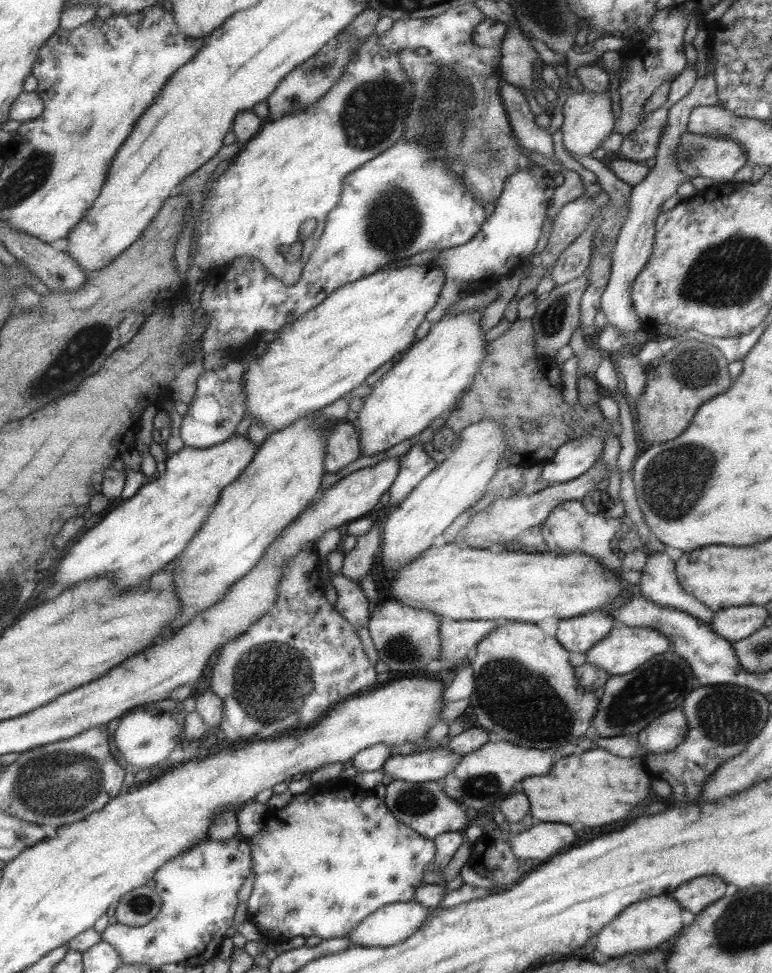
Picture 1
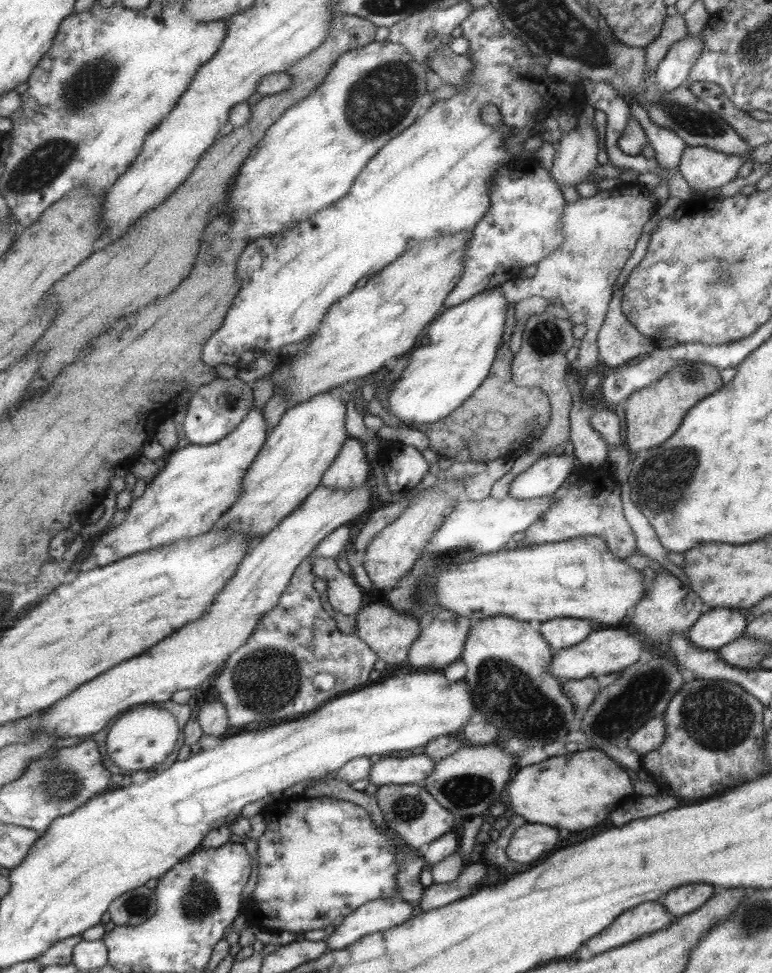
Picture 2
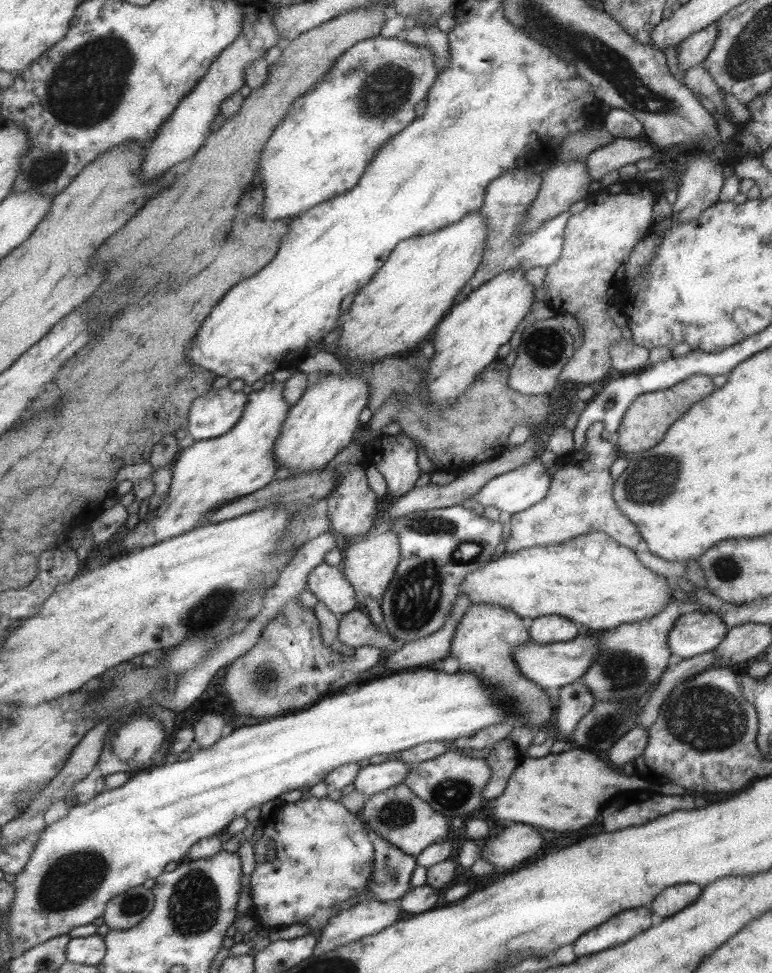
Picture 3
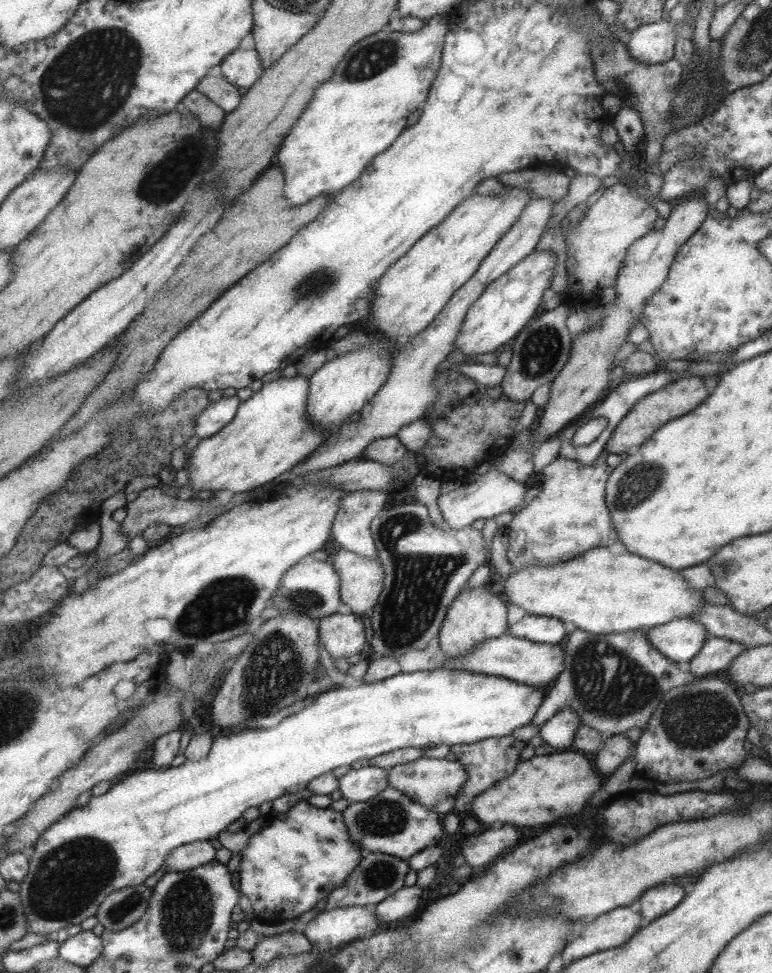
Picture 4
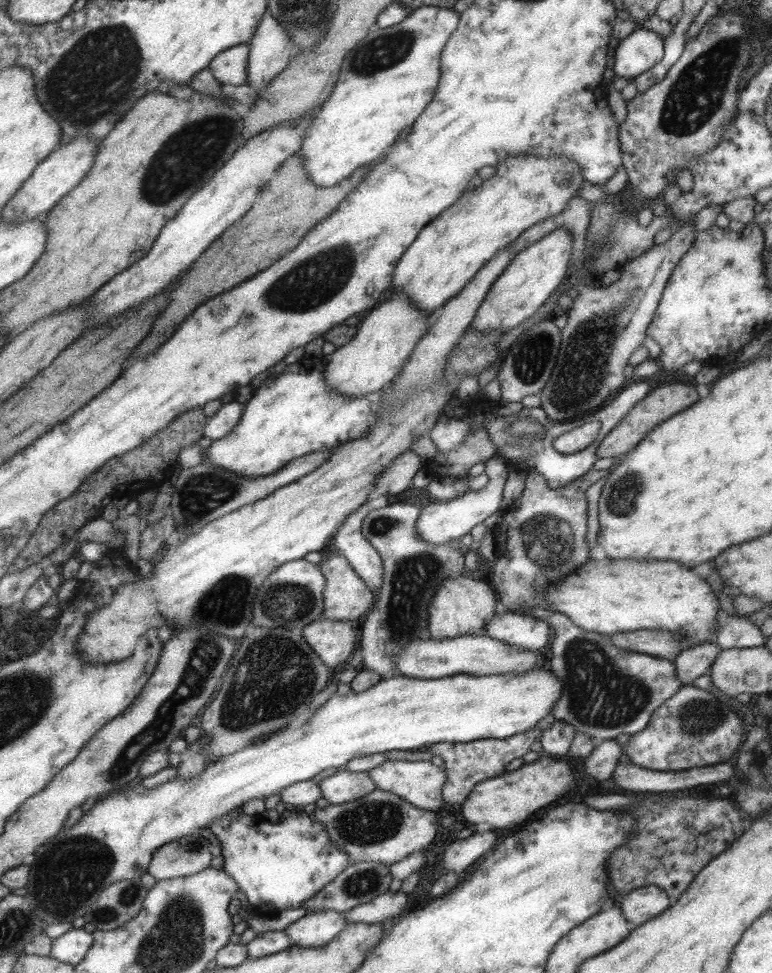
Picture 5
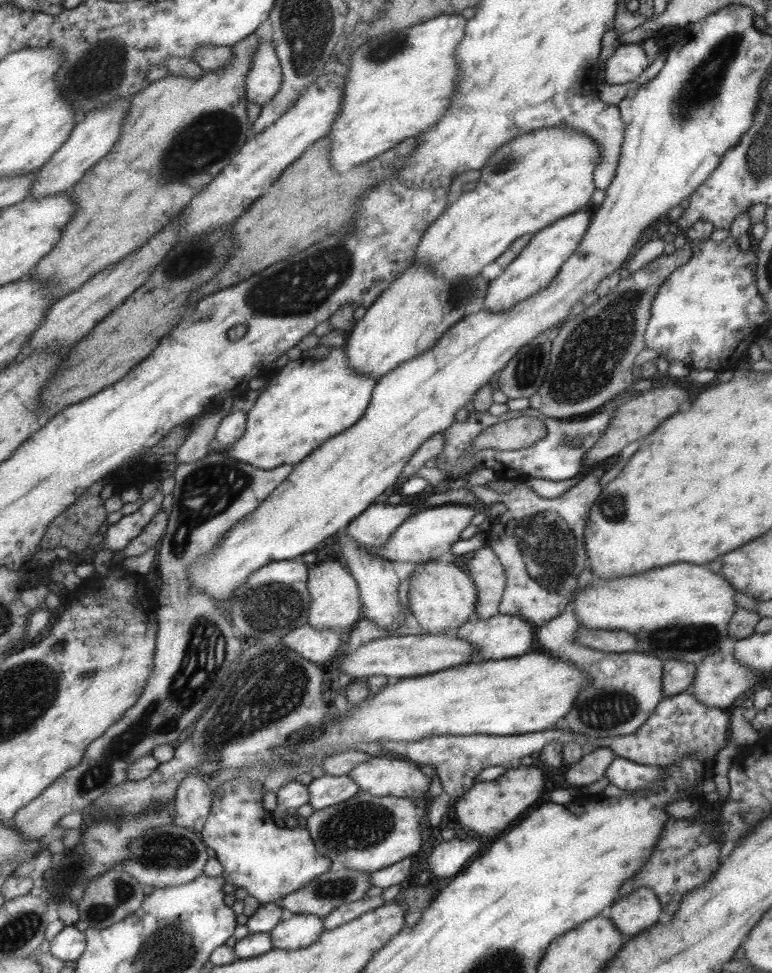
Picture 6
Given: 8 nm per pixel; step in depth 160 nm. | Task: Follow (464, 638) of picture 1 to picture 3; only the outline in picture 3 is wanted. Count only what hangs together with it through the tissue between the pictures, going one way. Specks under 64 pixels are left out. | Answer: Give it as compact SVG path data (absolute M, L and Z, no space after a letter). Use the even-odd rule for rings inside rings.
M459 593L443 625L423 639L407 642L398 649L395 648L385 658L385 670L425 666L425 664L431 664L445 655L449 655L449 643L457 628L457 621L469 603L468 596L465 593Z

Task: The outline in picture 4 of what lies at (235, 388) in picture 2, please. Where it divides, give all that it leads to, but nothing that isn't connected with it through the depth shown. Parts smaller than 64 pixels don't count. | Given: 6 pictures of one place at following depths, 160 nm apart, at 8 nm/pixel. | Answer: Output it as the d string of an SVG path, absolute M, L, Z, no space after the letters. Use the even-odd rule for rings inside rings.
M237 395L221 397L213 403L207 403L201 414L197 416L194 435L201 439L213 436L233 418L239 403Z

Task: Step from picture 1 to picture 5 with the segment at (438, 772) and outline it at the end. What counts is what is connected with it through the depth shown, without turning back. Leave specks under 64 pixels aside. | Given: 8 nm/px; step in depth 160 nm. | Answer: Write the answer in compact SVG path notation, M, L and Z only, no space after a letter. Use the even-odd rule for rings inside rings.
M341 770L318 782L321 798L329 805L341 804L369 794L375 784L367 777L367 772Z

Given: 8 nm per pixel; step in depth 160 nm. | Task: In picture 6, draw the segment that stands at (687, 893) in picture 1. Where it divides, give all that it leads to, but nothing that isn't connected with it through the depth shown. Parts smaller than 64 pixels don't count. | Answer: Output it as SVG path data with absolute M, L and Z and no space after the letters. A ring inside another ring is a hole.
M641 887L615 901L610 906L608 919L628 937L656 924L659 912L661 905L655 893Z

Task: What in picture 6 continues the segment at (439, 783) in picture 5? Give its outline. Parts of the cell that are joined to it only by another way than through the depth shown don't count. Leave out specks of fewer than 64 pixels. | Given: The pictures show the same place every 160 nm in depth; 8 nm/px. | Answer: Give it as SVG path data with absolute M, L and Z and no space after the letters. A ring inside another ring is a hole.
M371 756L354 767L346 776L358 786L359 791L371 796L391 795L430 800L427 793L430 780L421 773L417 764Z

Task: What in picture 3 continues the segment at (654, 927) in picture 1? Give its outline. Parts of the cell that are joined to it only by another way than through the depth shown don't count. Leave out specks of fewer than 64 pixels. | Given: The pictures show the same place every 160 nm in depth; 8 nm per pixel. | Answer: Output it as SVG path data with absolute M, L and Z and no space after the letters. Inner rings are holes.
M649 906L619 912L611 916L611 920L605 920L603 924L593 928L591 932L578 936L572 942L573 952L575 956L580 957L623 944L629 938L647 930L656 921Z

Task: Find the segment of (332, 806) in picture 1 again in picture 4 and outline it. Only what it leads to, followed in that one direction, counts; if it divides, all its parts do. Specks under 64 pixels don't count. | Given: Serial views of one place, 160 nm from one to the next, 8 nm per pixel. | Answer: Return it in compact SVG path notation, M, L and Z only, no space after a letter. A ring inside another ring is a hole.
M302 798L288 811L271 813L269 821L266 826L249 836L246 846L239 852L238 889L248 898L257 919L265 915L271 923L275 923L298 917L301 913L313 909L318 900L325 898L331 890L338 887L359 864L361 848L349 840L340 812L325 807L313 807Z

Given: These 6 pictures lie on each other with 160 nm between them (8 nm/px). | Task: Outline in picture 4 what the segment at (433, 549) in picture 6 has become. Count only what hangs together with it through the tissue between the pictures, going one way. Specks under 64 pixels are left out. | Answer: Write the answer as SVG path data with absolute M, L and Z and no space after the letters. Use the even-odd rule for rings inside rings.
M491 467L485 474L479 477L475 475L471 483L460 485L456 490L445 493L441 493L439 490L437 505L447 527L459 530L470 526L475 520L487 520L502 512L510 512L511 508L518 506L524 500L527 490L529 490L527 483L515 482L499 469Z

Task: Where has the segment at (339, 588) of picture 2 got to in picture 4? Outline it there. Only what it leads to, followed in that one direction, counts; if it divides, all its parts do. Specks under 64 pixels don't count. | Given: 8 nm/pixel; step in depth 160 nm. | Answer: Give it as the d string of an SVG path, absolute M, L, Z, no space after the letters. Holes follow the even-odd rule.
M309 558L295 564L282 576L278 590L274 591L269 603L277 607L278 612L284 609L297 609L298 612L314 620L342 610L339 598L340 580L331 564L315 562Z

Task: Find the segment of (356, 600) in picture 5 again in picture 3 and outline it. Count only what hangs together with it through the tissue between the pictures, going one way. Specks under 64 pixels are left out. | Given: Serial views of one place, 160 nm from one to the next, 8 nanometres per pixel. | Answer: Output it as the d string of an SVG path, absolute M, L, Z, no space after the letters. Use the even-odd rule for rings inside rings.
M380 529L380 534L374 536L369 533L359 542L342 548L341 552L343 558L339 565L340 572L356 592L360 602L364 595L375 598L379 602L399 562L399 545L395 533Z

